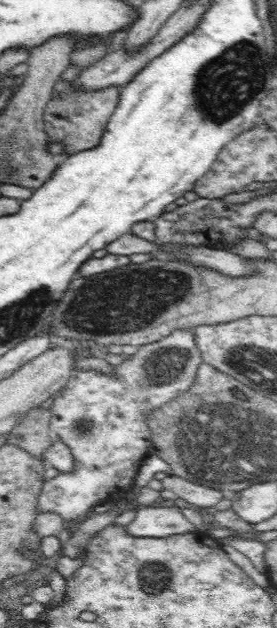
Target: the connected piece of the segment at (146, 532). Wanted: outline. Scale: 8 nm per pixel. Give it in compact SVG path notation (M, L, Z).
M141 506L137 512L136 520L128 524L128 533L134 537L167 538L195 531L178 507Z

